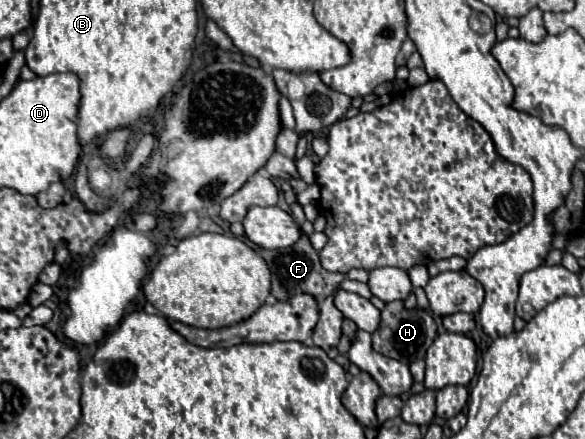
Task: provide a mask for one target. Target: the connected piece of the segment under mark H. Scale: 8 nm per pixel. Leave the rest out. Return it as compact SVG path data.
M390 301L386 303L386 307L380 311L382 313L382 321L380 321L380 327L372 333L372 343L374 343L374 349L386 357L392 357L392 359L398 359L406 365L414 363L418 357L424 359L426 355L426 349L432 345L434 337L438 335L436 331L436 323L432 319L432 315L420 307L414 309L406 309L404 307L404 301Z

